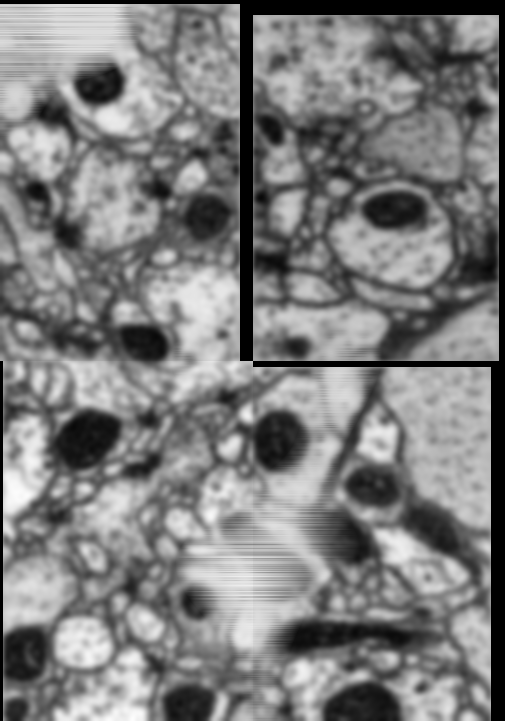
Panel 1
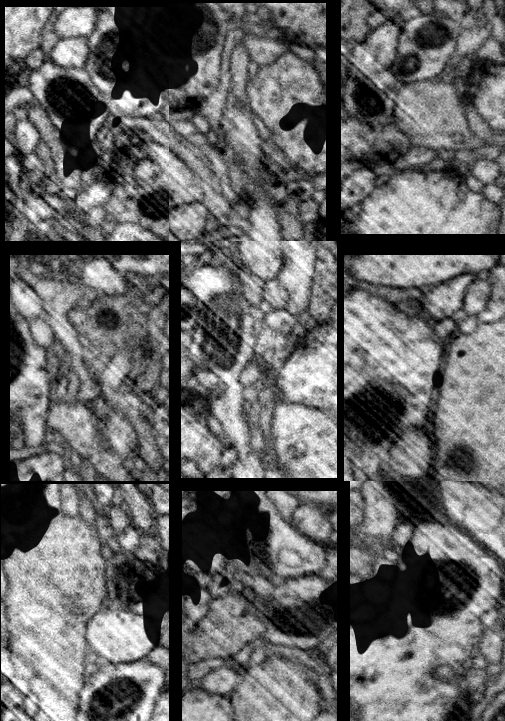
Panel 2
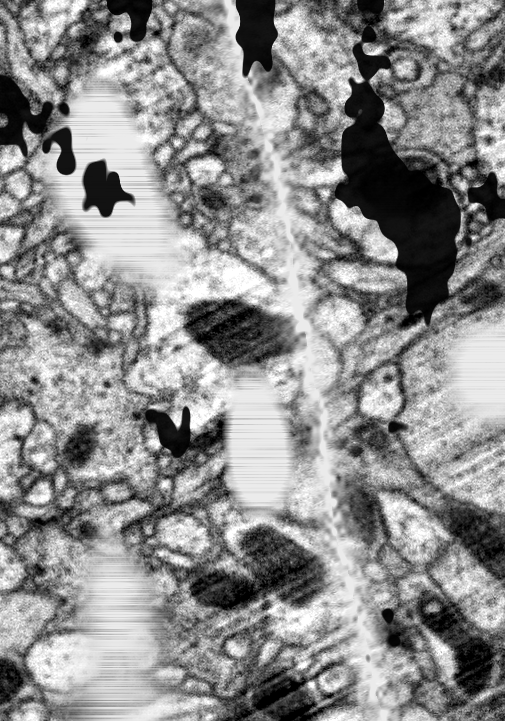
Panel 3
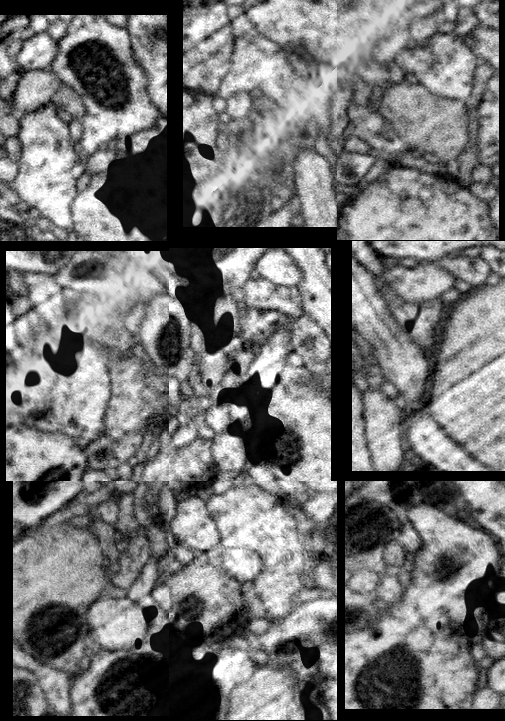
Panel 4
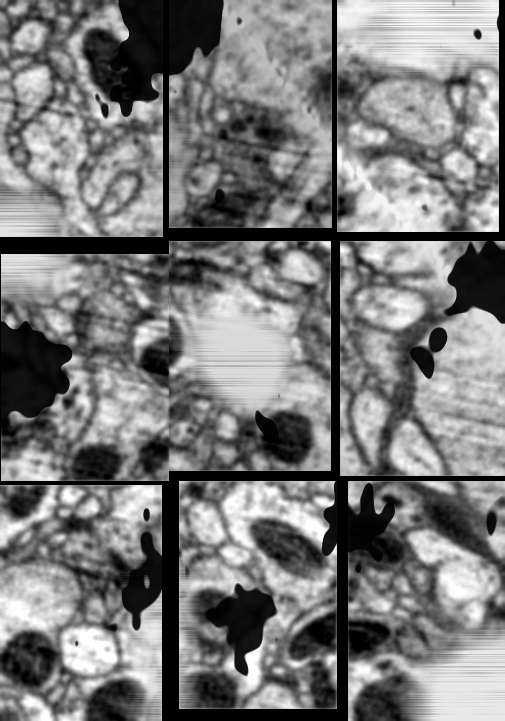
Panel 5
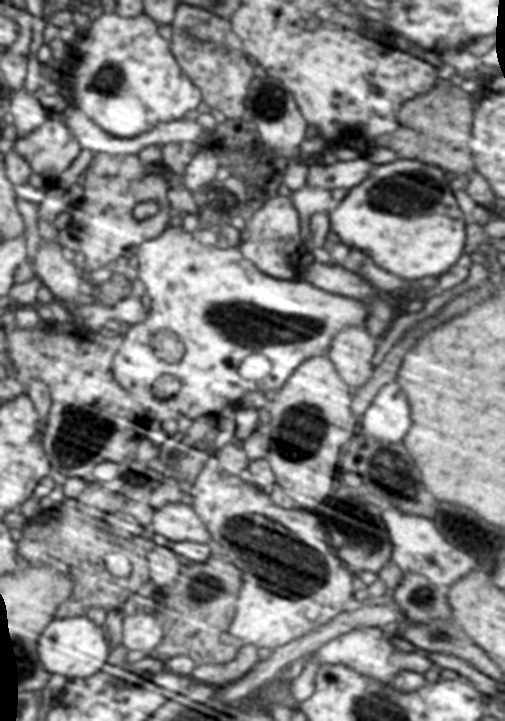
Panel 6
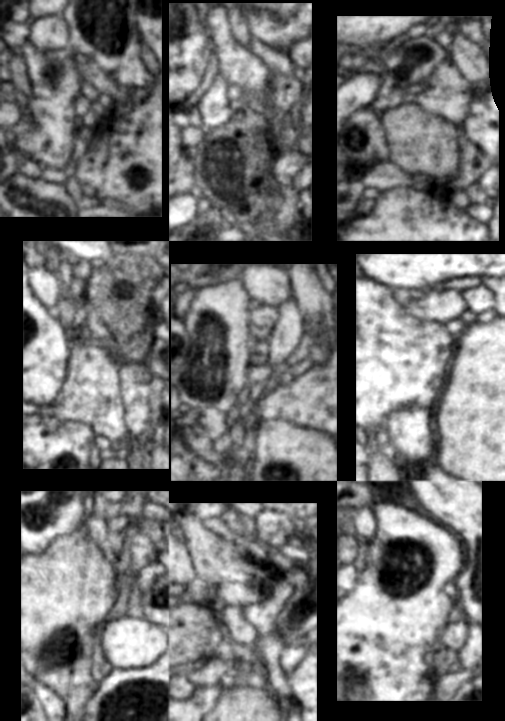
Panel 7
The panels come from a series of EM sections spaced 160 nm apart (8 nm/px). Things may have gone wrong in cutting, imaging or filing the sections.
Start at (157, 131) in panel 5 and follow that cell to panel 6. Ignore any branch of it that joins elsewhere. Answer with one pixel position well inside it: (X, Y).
(102, 222)

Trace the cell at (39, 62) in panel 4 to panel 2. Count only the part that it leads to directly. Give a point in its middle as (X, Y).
(75, 21)

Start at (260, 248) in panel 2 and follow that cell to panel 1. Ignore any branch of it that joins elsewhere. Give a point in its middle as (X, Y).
(308, 289)

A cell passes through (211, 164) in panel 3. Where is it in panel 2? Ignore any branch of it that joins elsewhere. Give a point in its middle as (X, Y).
(186, 222)

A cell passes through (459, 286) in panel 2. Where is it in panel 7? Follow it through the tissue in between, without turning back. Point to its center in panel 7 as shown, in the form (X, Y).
(442, 307)

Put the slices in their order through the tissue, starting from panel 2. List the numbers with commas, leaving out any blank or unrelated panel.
2, 7, 4, 5, 1, 6, 3

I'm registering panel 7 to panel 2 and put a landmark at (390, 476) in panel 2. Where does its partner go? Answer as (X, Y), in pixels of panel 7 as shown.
(402, 474)

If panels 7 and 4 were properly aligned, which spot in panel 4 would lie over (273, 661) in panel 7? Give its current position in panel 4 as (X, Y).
(299, 631)

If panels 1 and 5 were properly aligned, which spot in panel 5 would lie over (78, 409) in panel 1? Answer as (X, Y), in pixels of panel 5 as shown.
(84, 430)

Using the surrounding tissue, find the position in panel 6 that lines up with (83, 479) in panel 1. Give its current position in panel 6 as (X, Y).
(81, 480)

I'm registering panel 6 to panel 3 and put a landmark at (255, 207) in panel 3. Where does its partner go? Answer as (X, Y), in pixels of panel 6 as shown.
(249, 198)

